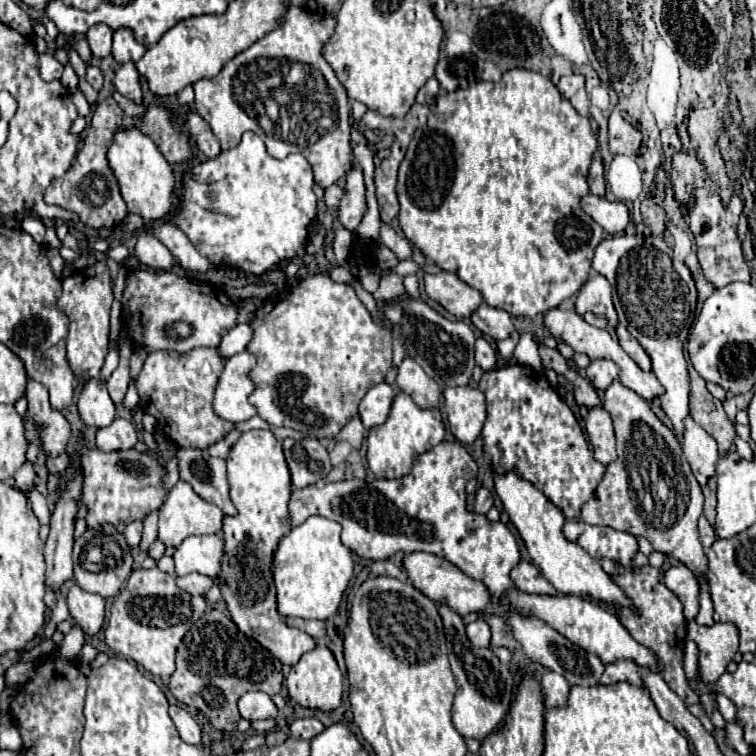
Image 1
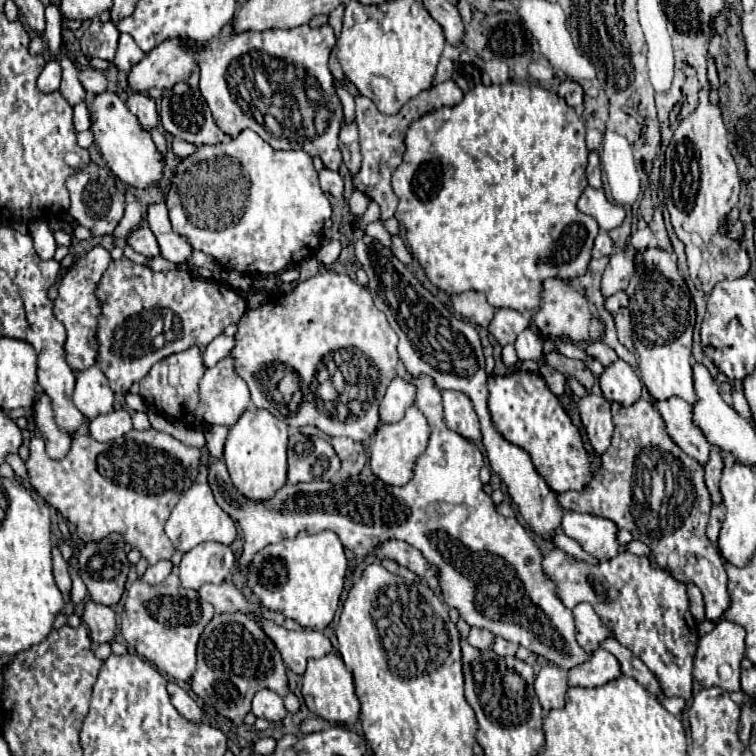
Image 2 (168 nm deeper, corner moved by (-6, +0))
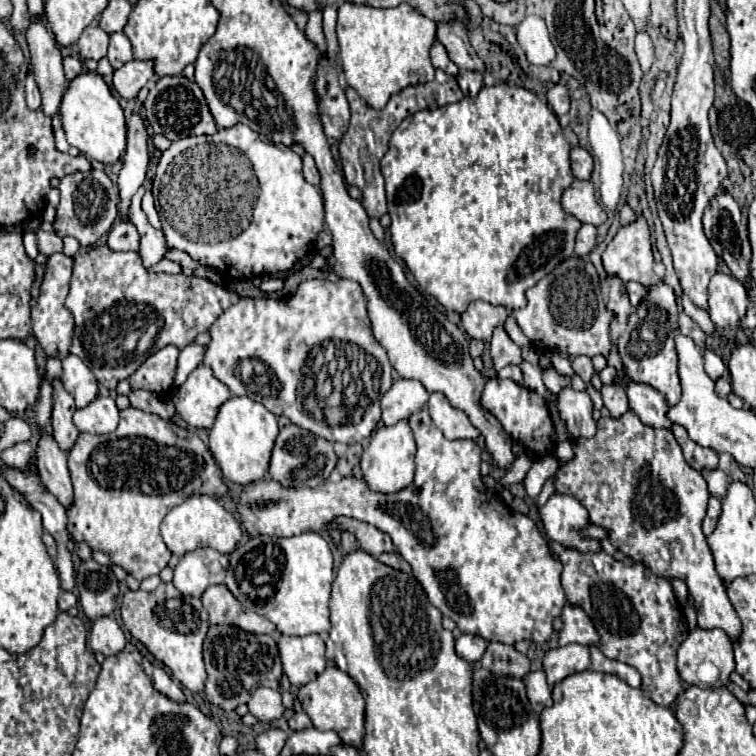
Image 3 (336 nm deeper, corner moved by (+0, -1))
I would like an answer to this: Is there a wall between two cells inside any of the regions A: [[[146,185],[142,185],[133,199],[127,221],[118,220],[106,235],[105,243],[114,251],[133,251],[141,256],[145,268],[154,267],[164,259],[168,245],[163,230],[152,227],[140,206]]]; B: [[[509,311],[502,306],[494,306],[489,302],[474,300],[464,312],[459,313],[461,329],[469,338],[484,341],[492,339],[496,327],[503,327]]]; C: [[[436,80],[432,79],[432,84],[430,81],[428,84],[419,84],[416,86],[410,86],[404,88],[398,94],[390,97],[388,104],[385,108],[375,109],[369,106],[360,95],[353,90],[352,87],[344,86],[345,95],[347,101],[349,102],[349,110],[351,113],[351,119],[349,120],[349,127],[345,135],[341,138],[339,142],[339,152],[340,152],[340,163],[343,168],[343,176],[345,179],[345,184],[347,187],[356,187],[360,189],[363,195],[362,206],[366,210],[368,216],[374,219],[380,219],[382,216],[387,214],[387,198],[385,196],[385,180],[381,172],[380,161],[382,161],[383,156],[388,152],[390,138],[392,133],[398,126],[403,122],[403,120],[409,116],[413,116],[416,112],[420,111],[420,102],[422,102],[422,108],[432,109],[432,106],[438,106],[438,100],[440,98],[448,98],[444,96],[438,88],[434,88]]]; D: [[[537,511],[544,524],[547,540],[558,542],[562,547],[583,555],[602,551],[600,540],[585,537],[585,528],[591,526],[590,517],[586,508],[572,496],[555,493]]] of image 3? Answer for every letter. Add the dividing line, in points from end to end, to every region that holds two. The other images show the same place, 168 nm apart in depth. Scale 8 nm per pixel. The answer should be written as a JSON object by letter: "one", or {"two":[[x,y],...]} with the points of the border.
{"A":{"two":[[127,221],[137,229],[139,235],[138,252]]},"B":"one","C":"one","D":"one"}

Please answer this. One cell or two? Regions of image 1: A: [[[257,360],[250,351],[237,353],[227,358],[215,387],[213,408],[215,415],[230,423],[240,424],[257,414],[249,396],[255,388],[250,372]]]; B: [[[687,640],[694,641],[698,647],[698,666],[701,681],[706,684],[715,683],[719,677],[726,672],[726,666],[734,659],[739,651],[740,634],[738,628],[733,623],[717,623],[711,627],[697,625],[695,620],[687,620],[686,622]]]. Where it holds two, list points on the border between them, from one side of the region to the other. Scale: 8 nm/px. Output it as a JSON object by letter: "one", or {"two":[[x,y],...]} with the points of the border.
{"A":"one","B":"one"}

